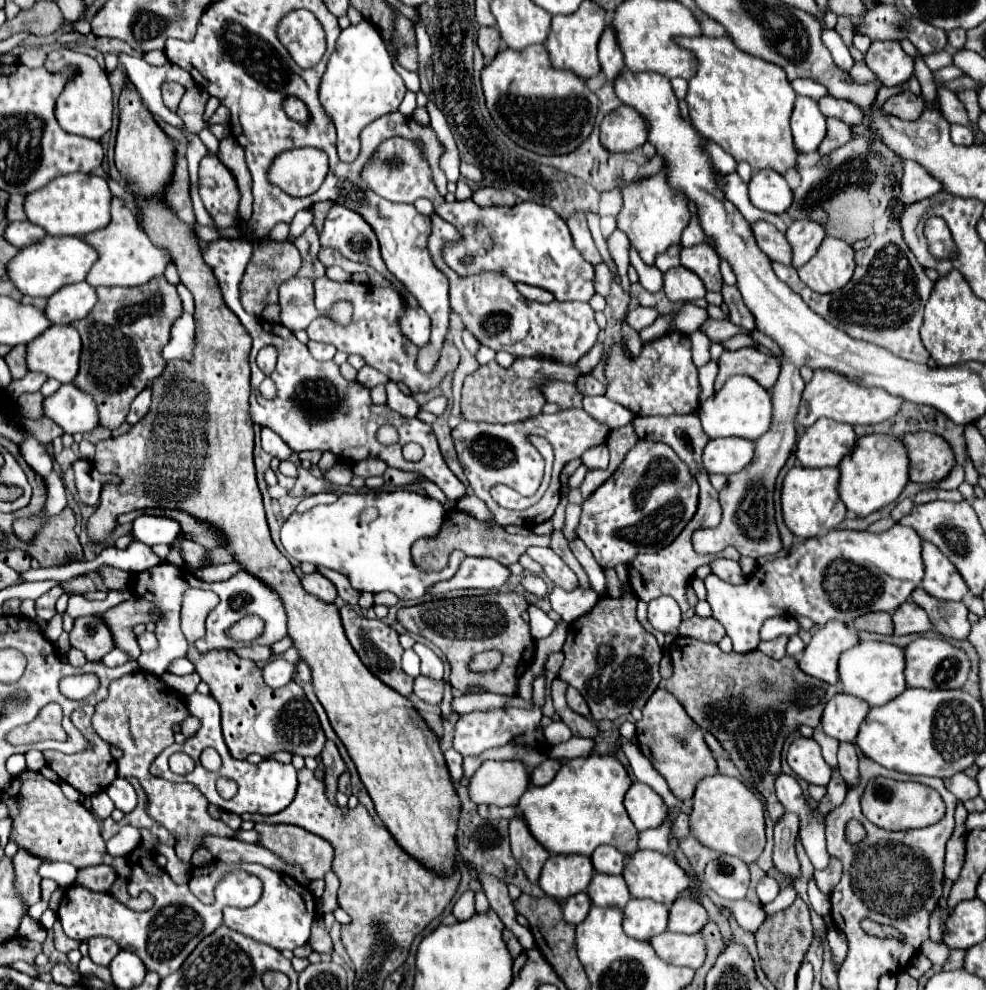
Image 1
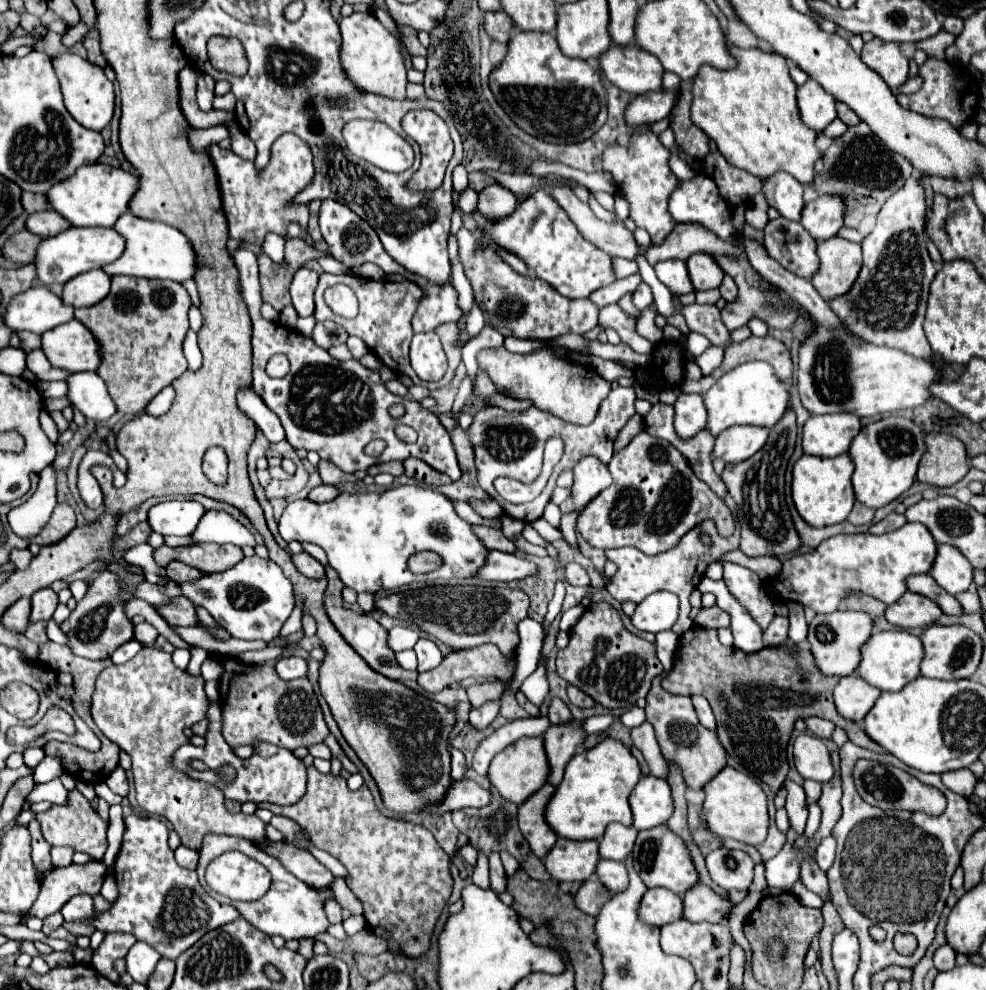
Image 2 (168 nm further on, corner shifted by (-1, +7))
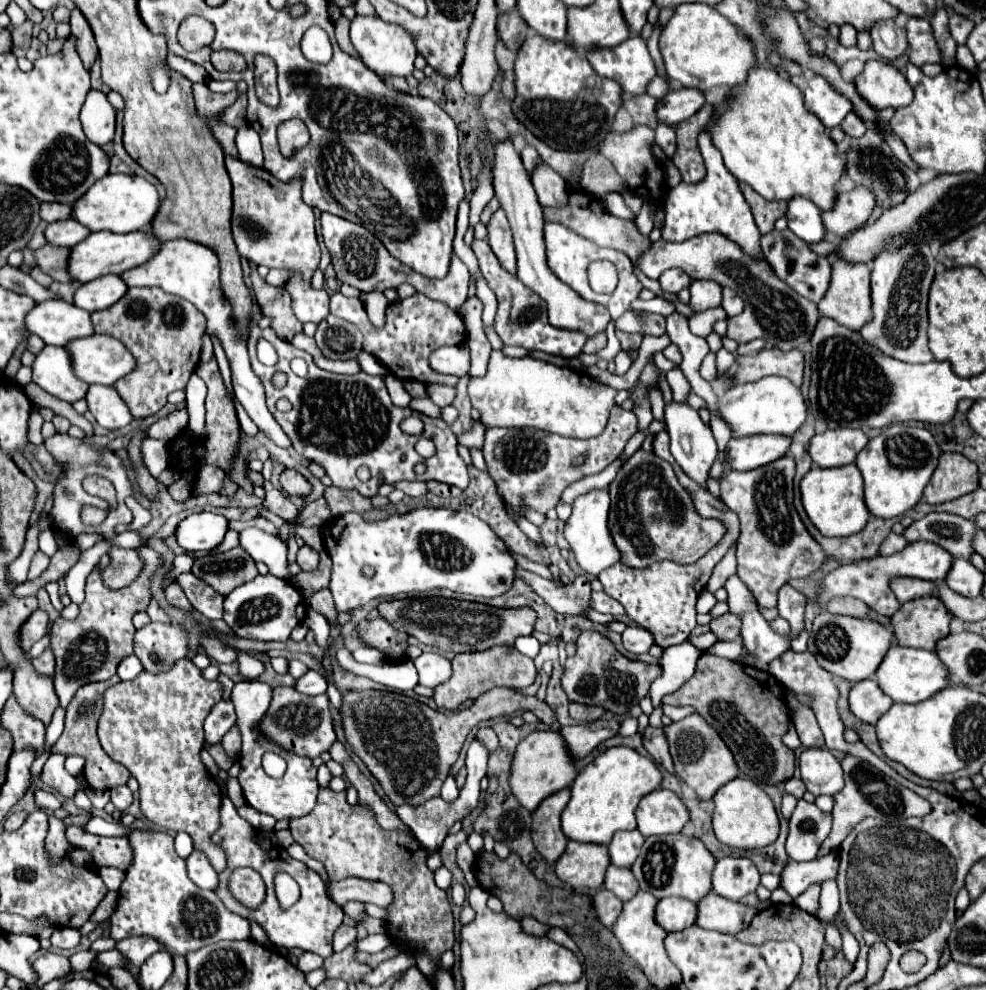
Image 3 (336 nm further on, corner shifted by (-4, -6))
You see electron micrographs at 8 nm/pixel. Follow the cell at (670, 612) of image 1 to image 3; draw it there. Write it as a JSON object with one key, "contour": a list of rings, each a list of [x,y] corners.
{"contour":[[[626,627],[622,633],[622,643],[632,653],[646,653],[654,645],[654,635],[644,627]]]}

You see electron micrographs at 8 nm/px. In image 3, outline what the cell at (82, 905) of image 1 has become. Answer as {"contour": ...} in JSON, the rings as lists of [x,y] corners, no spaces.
{"contour":[[[132,831],[128,841],[134,859],[126,869],[118,905],[110,917],[114,941],[144,935],[156,939],[170,955],[186,955],[222,939],[250,939],[250,923],[246,919],[226,911],[214,891],[204,891],[188,879],[184,859],[176,855],[168,833]]]}

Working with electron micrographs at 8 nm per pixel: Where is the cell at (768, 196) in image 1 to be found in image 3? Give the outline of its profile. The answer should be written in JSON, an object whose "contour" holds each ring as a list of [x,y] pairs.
{"contour":[[[792,197],[792,201],[788,201],[786,219],[788,219],[788,229],[796,237],[808,243],[818,243],[824,239],[820,209],[812,205],[812,201],[808,201],[806,197]]]}

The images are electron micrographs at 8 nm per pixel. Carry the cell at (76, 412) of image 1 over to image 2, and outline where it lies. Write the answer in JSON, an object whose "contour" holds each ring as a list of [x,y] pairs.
{"contour":[[[97,372],[71,374],[67,378],[67,384],[69,384],[67,398],[73,402],[75,408],[79,408],[85,414],[85,418],[103,422],[117,412],[105,382]]]}

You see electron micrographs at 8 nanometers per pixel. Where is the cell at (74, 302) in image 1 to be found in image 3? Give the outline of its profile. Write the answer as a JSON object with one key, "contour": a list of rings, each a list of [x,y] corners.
{"contour":[[[98,277],[96,281],[84,283],[76,289],[74,305],[94,313],[114,305],[126,291],[128,287],[120,277]]]}

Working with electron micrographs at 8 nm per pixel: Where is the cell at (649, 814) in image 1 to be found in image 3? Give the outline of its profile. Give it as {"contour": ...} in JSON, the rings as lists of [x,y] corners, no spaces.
{"contour":[[[656,789],[640,801],[636,809],[636,819],[638,831],[644,837],[650,837],[680,833],[690,817],[688,809],[684,807],[684,803],[676,793],[668,789]]]}

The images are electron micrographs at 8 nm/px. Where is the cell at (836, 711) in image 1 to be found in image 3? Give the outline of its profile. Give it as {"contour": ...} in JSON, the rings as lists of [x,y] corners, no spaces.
{"contour":[[[864,679],[850,689],[848,703],[850,703],[850,713],[854,717],[858,717],[864,723],[876,725],[876,721],[888,711],[888,707],[894,701],[882,693],[882,689],[876,685],[874,679]]]}

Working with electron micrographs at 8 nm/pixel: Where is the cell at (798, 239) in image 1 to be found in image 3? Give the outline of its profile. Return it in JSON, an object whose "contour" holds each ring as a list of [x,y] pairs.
{"contour":[[[852,189],[852,193],[842,193],[834,201],[834,207],[828,211],[822,211],[822,223],[826,233],[846,237],[852,231],[860,229],[872,209],[874,209],[874,197],[868,193],[868,189]]]}

